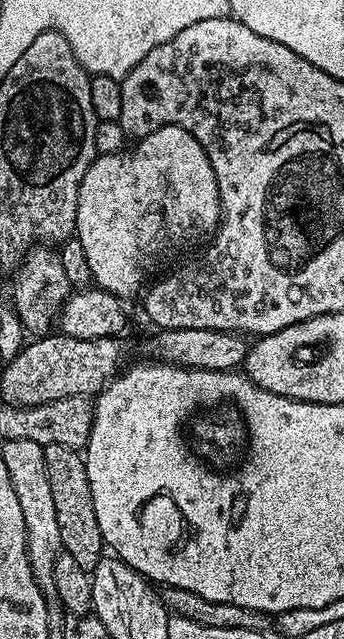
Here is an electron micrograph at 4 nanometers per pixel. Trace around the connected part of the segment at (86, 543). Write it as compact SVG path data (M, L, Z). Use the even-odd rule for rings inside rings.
M47 445L45 448L47 457L47 481L51 481L51 498L55 501L55 518L59 521L59 537L62 548L79 561L79 569L92 573L97 567L98 561L103 557L103 540L99 521L95 518L95 501L91 501L91 485L87 481L87 469L80 450L67 445Z

